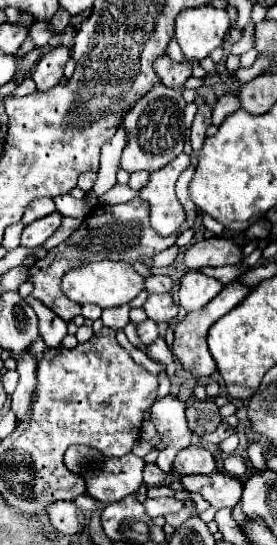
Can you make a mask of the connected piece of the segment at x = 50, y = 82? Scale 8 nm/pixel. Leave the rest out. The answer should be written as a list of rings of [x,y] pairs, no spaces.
[[[65,47],[51,49],[49,53],[45,53],[39,59],[39,63],[31,75],[31,79],[35,81],[39,91],[49,91],[51,87],[55,87],[61,81],[67,59],[69,59],[69,49],[65,49]]]

